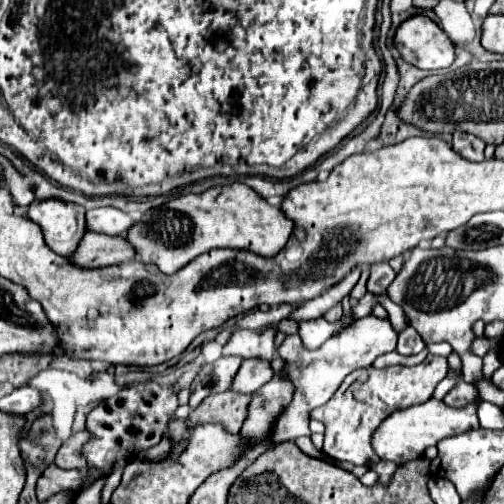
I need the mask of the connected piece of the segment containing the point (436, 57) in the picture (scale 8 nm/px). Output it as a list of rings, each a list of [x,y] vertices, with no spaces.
[[[412,15],[402,21],[394,35],[400,57],[418,69],[444,69],[454,63],[450,37],[426,15]]]

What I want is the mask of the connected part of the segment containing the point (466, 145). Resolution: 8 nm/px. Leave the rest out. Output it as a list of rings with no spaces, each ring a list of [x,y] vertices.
[[[454,131],[454,139],[452,139],[452,149],[462,155],[468,161],[484,161],[484,147],[486,143],[470,133],[464,131]]]

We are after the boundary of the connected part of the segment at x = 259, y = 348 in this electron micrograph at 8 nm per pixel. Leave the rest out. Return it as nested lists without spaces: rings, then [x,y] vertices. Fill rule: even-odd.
[[[274,325],[272,329],[264,329],[264,331],[234,331],[230,335],[230,339],[226,341],[222,355],[234,355],[240,359],[266,359],[271,361],[277,352],[274,344],[274,333],[278,331],[278,327]]]

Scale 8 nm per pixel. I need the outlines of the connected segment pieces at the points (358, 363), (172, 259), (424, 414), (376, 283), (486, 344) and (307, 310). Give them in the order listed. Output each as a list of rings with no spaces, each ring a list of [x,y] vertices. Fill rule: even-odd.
[[[366,315],[358,321],[354,321],[350,327],[342,329],[338,335],[334,335],[326,343],[322,343],[316,351],[306,351],[302,347],[302,341],[298,335],[288,335],[284,339],[284,343],[278,347],[278,355],[282,359],[286,359],[286,367],[282,369],[282,373],[292,379],[296,391],[294,391],[292,403],[280,413],[280,417],[274,423],[274,433],[272,433],[274,443],[292,441],[300,435],[310,435],[308,411],[326,403],[334,395],[334,391],[340,387],[340,383],[344,381],[344,377],[348,373],[352,373],[354,369],[360,369],[360,367],[368,367],[374,363],[376,357],[394,351],[396,335],[398,333],[394,331],[390,319],[380,319],[374,315]]]
[[[232,183],[210,187],[200,195],[180,195],[158,209],[150,209],[142,221],[132,223],[124,239],[138,251],[136,259],[156,265],[164,275],[174,275],[194,257],[216,249],[250,249],[262,257],[278,253],[292,233],[292,221],[278,207],[268,205],[248,185]]]
[[[428,399],[426,403],[420,403],[420,405],[402,409],[402,411],[394,411],[394,415],[390,415],[390,419],[384,419],[382,427],[374,431],[372,447],[380,459],[388,459],[398,465],[418,459],[422,457],[426,447],[436,445],[440,439],[478,429],[476,407],[478,405],[466,405],[462,409],[452,409],[452,407],[446,407],[442,401]]]
[[[388,261],[372,263],[372,265],[370,265],[370,279],[368,279],[366,287],[368,287],[368,291],[372,291],[372,293],[386,293],[388,285],[392,283],[394,277],[396,277],[396,273],[394,273],[392,267],[388,265]]]
[[[478,337],[476,341],[474,341],[474,345],[472,345],[472,351],[476,353],[476,355],[484,355],[486,351],[490,351],[490,349],[498,349],[500,347],[500,343],[498,341],[494,341],[494,339],[486,339],[486,337]]]
[[[354,267],[354,271],[350,271],[350,275],[346,275],[334,289],[330,289],[328,293],[320,295],[318,299],[306,301],[302,307],[296,307],[290,315],[290,319],[294,321],[304,321],[304,319],[312,319],[312,317],[320,317],[324,315],[332,305],[336,305],[338,301],[342,301],[342,297],[346,293],[350,293],[350,289],[354,287],[354,283],[360,277],[360,267]]]

